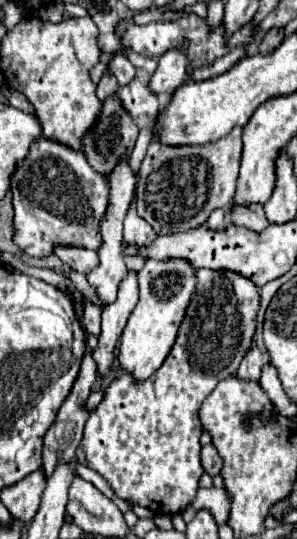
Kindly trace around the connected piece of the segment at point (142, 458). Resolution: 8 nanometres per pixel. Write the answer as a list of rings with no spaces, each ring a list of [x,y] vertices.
[[[198,270],[196,272],[196,294],[188,304],[186,316],[180,324],[180,334],[172,346],[166,362],[146,380],[134,384],[128,392],[128,374],[112,380],[104,390],[102,402],[90,412],[84,428],[84,438],[76,450],[76,458],[96,470],[112,488],[118,498],[132,504],[146,506],[154,512],[176,514],[184,510],[196,496],[198,478],[202,476],[200,464],[200,404],[214,390],[214,386],[230,376],[236,376],[240,360],[248,352],[256,330],[256,314],[260,308],[258,286],[240,274],[228,270]]]

